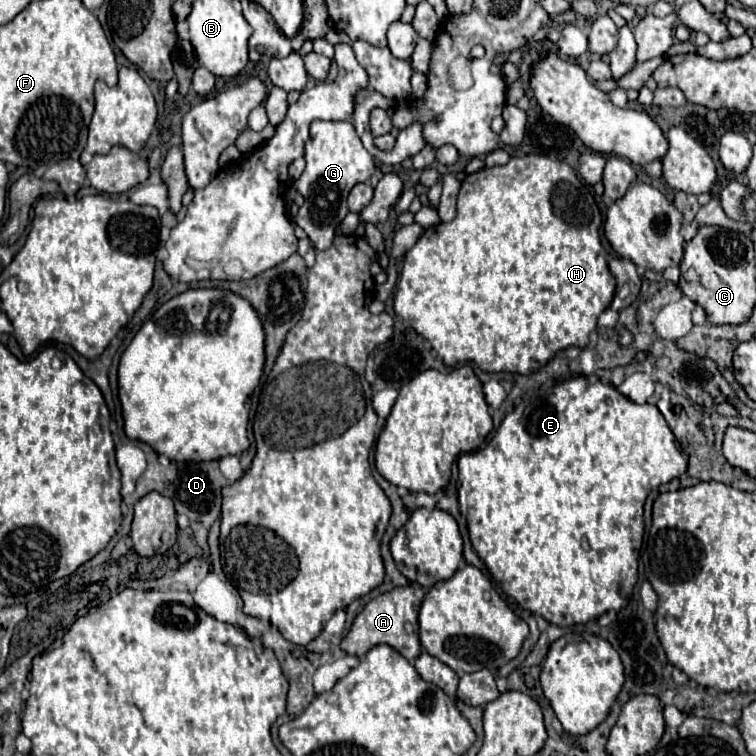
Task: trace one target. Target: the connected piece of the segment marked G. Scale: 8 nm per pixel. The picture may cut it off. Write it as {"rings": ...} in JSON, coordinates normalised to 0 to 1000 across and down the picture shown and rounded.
{"rings":[[[414,160],[411,181],[403,189],[403,213],[406,221],[401,231],[393,237],[393,253],[401,258],[403,269],[396,276],[390,295],[403,303],[417,329],[427,332],[440,321],[443,300],[462,282],[459,258],[467,245],[485,239],[496,226],[496,213],[488,200],[480,194],[478,184],[467,173],[467,163],[462,160]]]}

